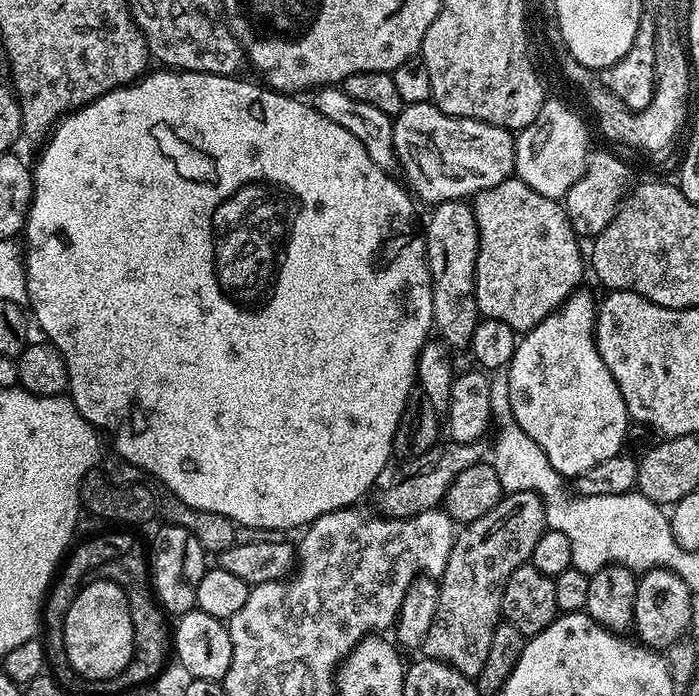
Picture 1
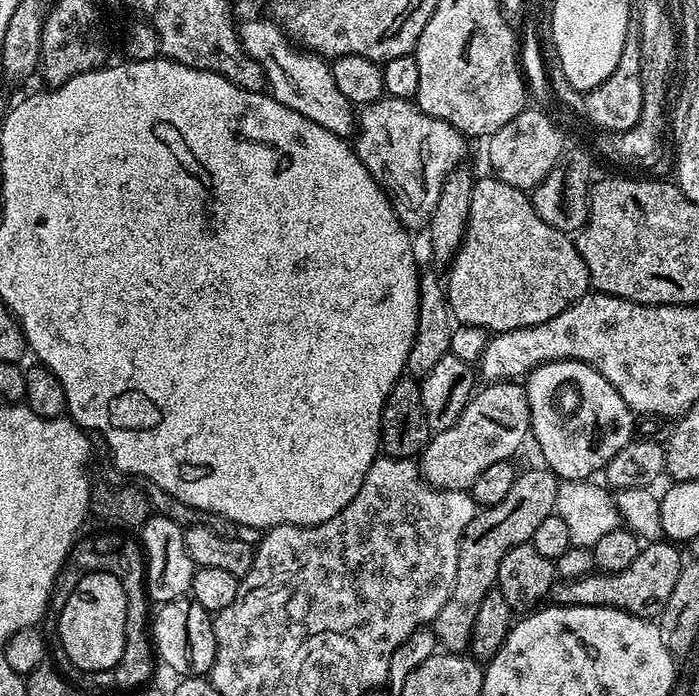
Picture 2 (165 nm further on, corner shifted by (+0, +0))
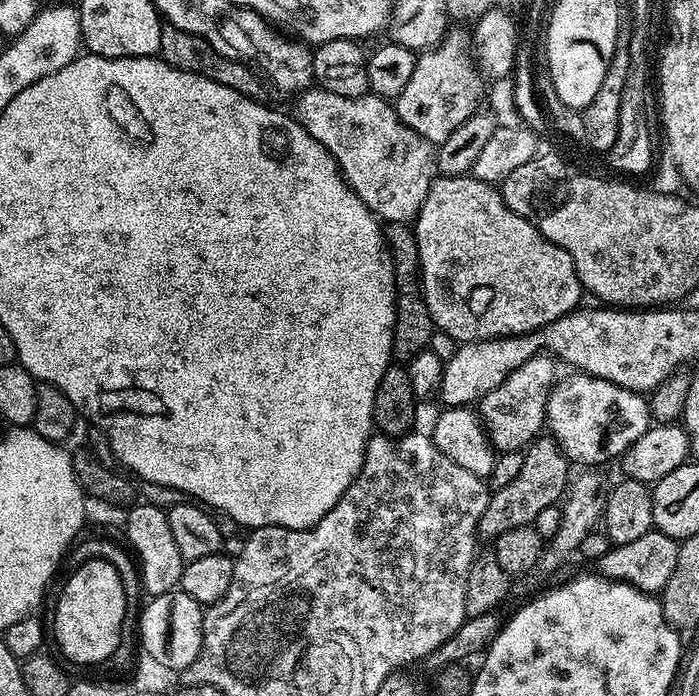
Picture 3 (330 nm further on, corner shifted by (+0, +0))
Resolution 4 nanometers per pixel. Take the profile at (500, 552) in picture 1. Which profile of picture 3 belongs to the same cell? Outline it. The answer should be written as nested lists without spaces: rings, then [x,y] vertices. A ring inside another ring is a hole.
[[[541,434],[523,449],[522,470],[510,486],[495,489],[488,497],[488,505],[480,519],[478,529],[481,537],[495,538],[514,530],[514,526],[535,525],[538,514],[546,506],[560,504],[570,479],[570,461],[564,454],[559,441],[548,434]]]

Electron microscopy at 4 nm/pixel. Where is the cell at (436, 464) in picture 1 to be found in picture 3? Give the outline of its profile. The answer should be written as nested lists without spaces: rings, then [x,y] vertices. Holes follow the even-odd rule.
[[[548,354],[532,356],[509,374],[502,386],[490,390],[490,394],[479,400],[478,408],[491,442],[500,452],[523,449],[541,435],[548,415],[548,396],[558,380],[555,363],[557,361]]]

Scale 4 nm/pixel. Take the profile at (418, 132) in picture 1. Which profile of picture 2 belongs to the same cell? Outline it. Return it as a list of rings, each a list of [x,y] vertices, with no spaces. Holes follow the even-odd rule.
[[[385,98],[361,107],[354,147],[358,158],[388,193],[392,209],[409,230],[427,229],[444,179],[461,163],[466,138],[454,126],[430,118],[412,100]]]

